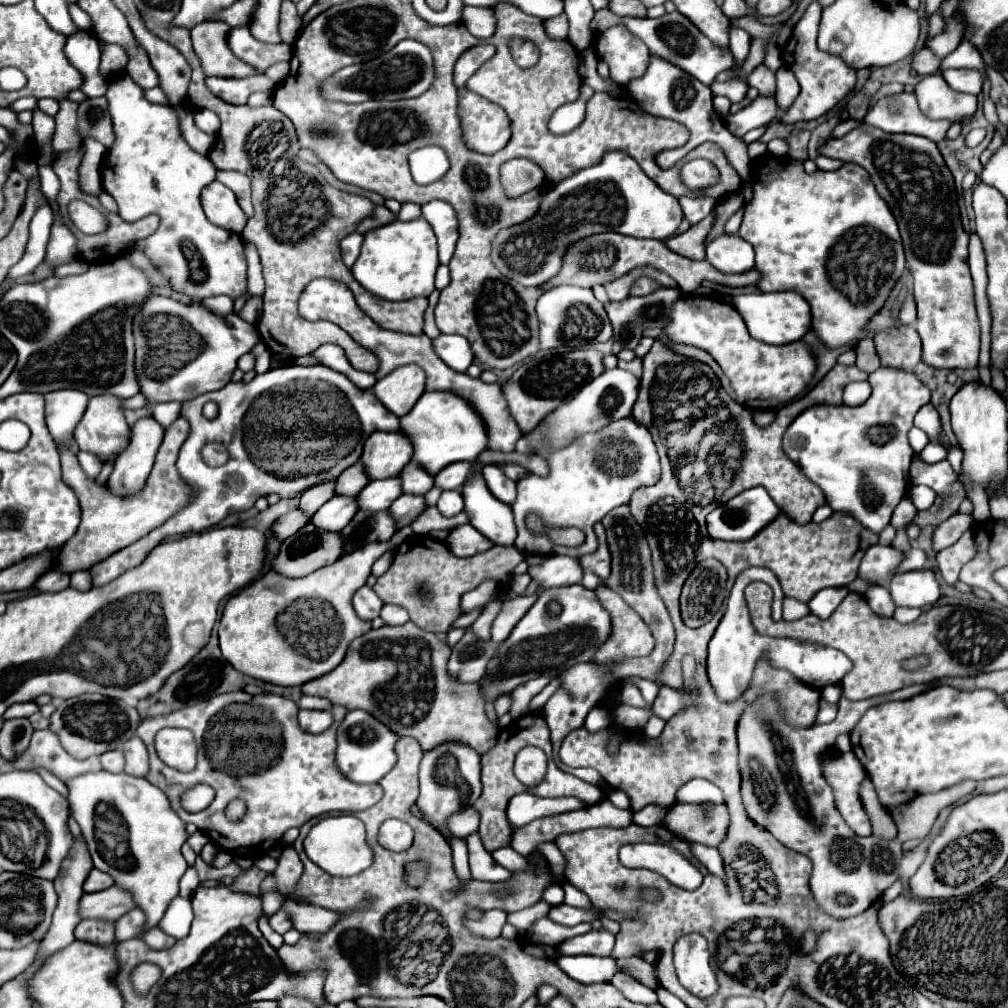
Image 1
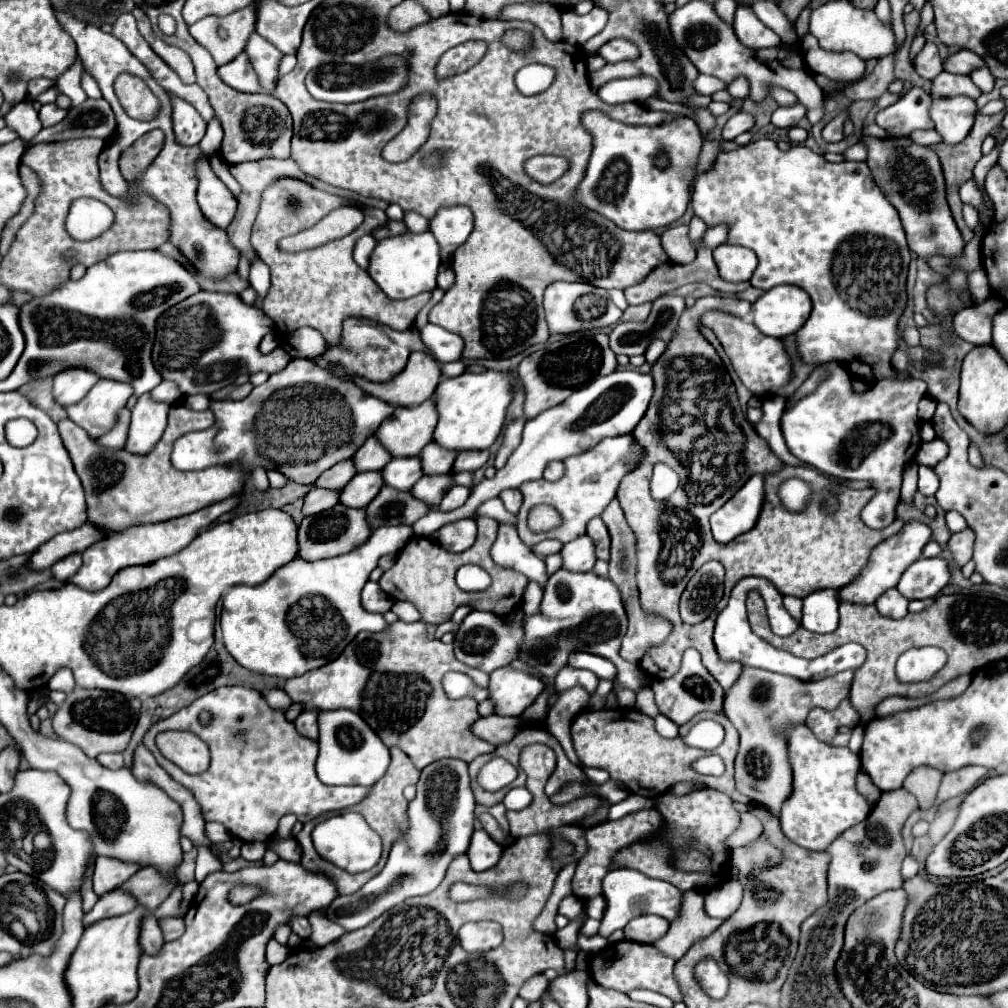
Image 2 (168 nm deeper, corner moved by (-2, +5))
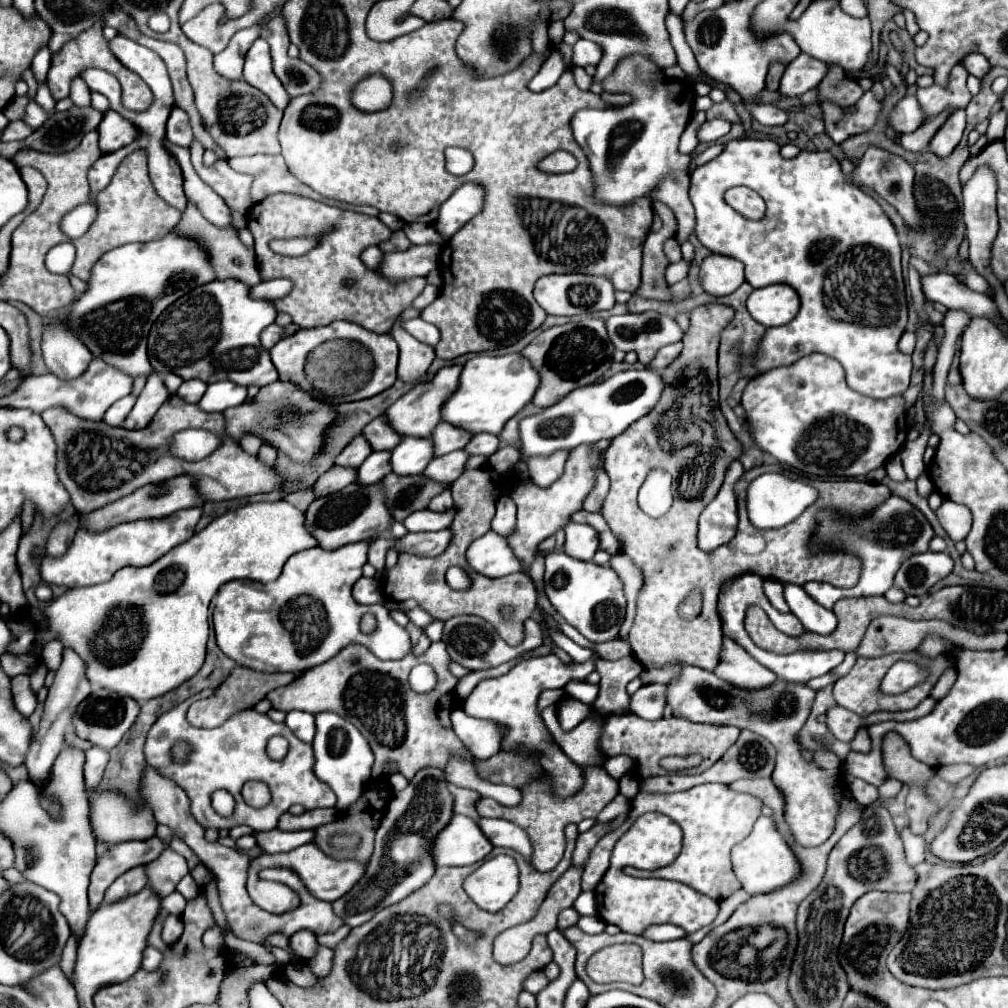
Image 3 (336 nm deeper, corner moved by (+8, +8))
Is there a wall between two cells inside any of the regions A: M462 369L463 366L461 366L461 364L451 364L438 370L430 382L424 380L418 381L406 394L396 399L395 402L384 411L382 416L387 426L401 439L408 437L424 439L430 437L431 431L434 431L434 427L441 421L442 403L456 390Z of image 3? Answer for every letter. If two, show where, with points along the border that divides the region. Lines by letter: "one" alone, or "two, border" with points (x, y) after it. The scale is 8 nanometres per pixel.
A: one

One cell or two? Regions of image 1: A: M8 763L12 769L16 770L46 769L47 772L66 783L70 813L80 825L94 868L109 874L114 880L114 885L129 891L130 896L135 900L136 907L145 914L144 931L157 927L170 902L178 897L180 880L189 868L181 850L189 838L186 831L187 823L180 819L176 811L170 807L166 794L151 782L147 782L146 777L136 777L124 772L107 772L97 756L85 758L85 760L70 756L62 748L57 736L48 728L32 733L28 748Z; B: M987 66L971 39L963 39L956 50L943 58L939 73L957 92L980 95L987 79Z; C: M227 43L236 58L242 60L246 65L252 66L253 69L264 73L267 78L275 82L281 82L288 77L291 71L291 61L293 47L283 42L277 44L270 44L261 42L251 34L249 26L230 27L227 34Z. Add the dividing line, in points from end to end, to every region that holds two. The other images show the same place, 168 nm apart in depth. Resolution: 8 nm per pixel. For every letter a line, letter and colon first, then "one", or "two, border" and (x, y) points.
A: two, border (102, 769), (78, 774), (66, 783)
B: two, border (985, 70), (983, 68), (959, 67), (949, 68), (941, 73)
C: two, border (288, 61), (274, 62), (262, 72)

